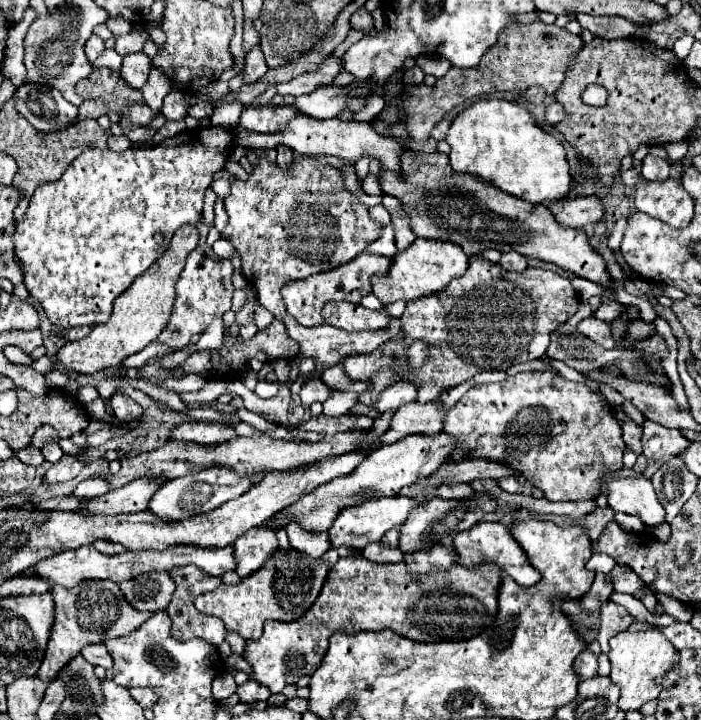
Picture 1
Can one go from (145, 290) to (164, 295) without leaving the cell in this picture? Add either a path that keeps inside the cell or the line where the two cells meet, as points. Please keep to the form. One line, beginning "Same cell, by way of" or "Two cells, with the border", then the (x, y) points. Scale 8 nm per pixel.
Same cell, by way of (156, 287)

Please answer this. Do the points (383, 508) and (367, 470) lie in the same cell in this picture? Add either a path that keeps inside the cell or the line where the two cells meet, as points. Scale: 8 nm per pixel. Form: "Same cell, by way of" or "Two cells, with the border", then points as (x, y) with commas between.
Two cells, with the border (327, 532), (329, 532), (330, 527), (344, 509), (358, 508), (367, 500), (399, 496)

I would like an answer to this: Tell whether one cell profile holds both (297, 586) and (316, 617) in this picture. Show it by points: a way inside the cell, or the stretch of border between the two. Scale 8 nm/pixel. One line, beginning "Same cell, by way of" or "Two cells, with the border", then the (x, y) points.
Two cells, with the border (247, 640), (260, 639), (263, 635), (263, 626), (269, 620), (292, 622), (303, 617), (320, 596), (329, 570)

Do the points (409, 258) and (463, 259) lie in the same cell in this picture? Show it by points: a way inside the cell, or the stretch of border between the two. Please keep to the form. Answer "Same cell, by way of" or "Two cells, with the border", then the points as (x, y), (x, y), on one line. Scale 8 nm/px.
Same cell, by way of (410, 255)

